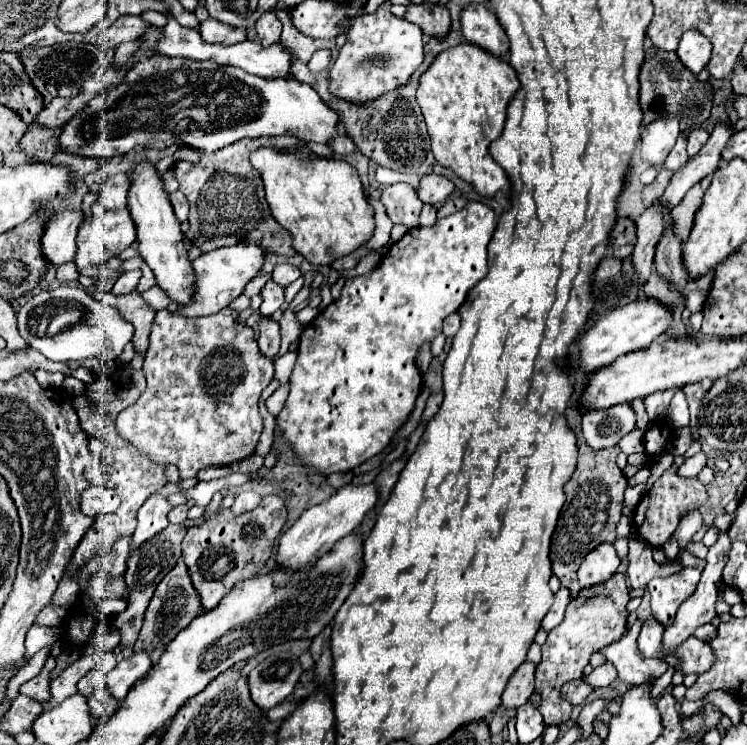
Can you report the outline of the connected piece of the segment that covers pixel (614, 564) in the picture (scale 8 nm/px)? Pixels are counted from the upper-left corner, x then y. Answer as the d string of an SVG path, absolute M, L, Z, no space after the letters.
M601 544L579 566L579 586L581 588L591 588L597 584L607 582L619 568L619 556L613 548L613 544Z

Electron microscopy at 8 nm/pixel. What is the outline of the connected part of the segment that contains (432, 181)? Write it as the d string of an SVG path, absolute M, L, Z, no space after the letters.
M429 174L421 178L421 184L417 186L417 196L423 204L441 206L449 196L453 194L453 182L449 182L445 176Z

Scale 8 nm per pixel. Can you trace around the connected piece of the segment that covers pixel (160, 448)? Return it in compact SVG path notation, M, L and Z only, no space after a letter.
M225 308L217 314L187 318L181 314L159 310L153 322L147 356L143 362L147 388L141 398L117 416L119 434L147 452L155 462L175 464L181 478L193 478L205 466L229 466L255 454L255 446L263 432L259 414L259 396L273 380L273 362L265 360L257 348L253 328L239 322L239 312Z

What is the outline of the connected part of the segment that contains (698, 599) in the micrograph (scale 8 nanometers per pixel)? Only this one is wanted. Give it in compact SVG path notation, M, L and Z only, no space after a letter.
M721 534L719 540L709 548L709 554L707 554L707 564L703 568L703 574L701 574L701 580L699 580L699 586L697 590L681 604L681 608L677 610L677 616L673 620L671 626L665 628L665 634L663 634L663 640L661 640L661 646L663 646L663 656L661 658L667 658L671 656L699 626L703 624L709 624L713 618L715 618L715 602L717 602L717 582L721 580L721 572L725 568L725 562L727 562L727 552L729 552L729 538L727 534Z

